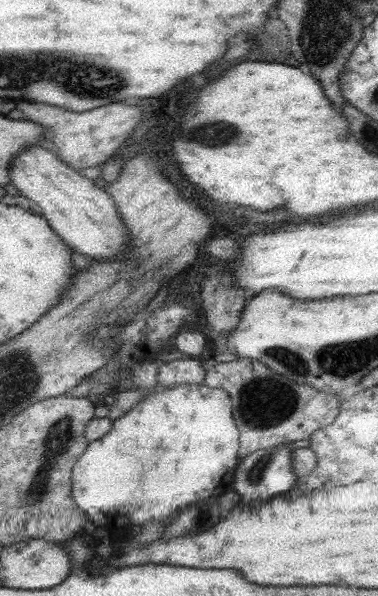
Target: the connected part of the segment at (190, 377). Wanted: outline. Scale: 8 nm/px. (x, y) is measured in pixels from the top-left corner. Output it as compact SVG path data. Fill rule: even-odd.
M189 357L177 359L163 364L157 369L157 383L167 389L182 384L202 384L205 372L198 361Z

